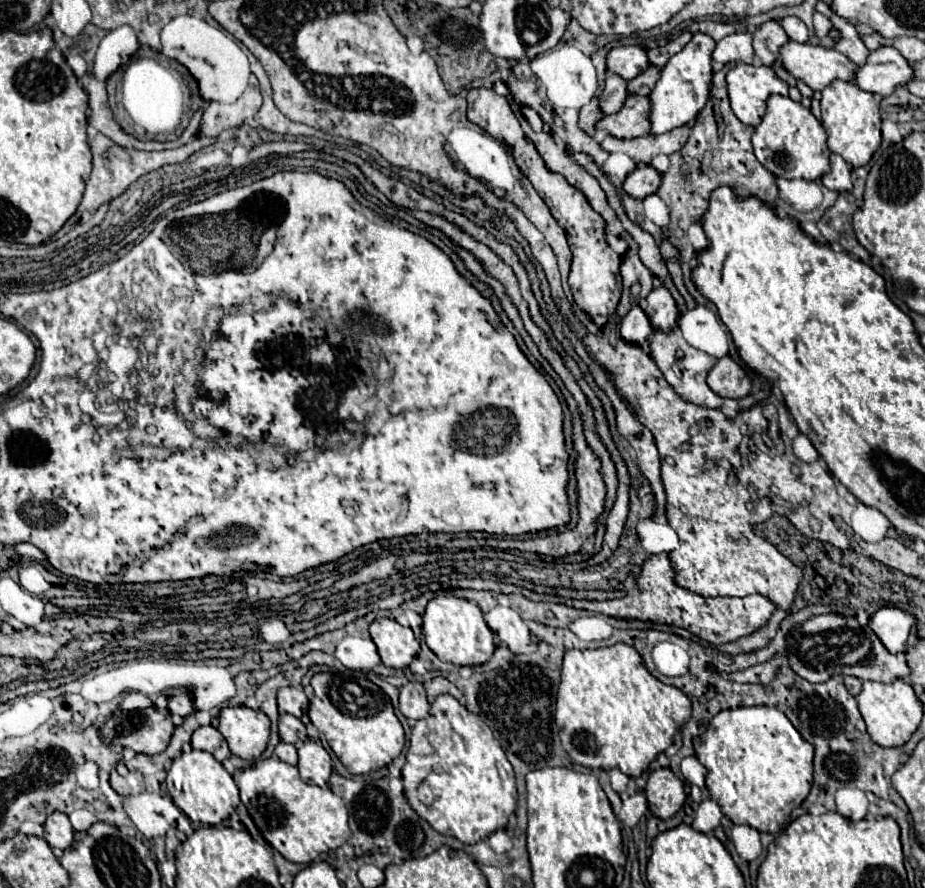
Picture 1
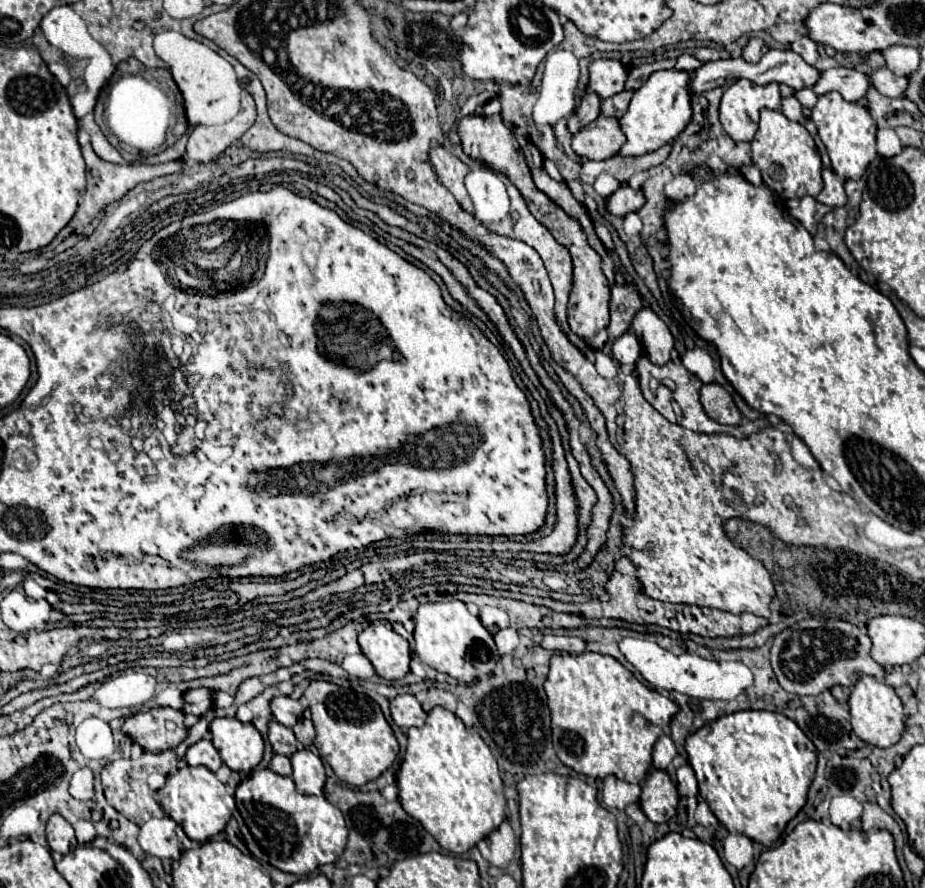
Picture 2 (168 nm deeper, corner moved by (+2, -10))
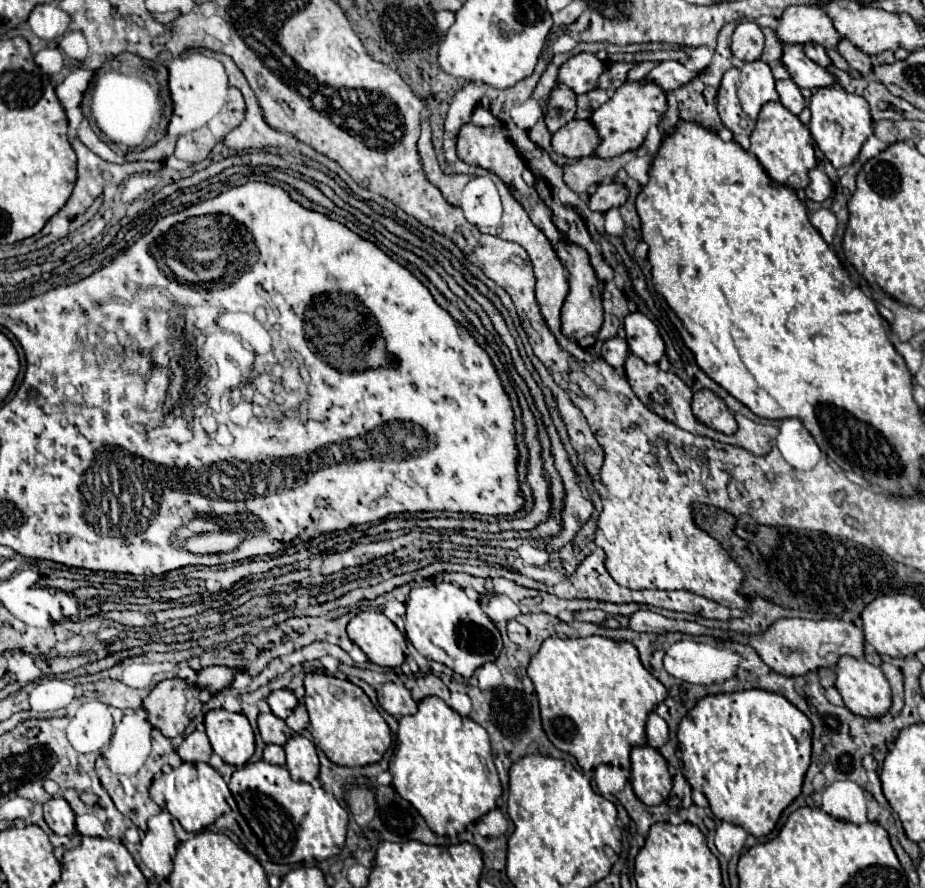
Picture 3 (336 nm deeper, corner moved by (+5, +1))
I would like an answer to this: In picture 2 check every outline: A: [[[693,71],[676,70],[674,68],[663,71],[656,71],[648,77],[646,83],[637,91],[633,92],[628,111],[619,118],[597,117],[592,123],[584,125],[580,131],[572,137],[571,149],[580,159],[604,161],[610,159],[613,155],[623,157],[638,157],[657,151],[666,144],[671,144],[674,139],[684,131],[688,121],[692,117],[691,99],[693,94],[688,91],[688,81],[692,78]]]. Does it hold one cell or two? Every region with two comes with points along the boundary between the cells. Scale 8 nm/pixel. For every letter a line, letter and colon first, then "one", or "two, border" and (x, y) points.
A: two, border (617, 118), (618, 126), (625, 138), (617, 150), (618, 153)

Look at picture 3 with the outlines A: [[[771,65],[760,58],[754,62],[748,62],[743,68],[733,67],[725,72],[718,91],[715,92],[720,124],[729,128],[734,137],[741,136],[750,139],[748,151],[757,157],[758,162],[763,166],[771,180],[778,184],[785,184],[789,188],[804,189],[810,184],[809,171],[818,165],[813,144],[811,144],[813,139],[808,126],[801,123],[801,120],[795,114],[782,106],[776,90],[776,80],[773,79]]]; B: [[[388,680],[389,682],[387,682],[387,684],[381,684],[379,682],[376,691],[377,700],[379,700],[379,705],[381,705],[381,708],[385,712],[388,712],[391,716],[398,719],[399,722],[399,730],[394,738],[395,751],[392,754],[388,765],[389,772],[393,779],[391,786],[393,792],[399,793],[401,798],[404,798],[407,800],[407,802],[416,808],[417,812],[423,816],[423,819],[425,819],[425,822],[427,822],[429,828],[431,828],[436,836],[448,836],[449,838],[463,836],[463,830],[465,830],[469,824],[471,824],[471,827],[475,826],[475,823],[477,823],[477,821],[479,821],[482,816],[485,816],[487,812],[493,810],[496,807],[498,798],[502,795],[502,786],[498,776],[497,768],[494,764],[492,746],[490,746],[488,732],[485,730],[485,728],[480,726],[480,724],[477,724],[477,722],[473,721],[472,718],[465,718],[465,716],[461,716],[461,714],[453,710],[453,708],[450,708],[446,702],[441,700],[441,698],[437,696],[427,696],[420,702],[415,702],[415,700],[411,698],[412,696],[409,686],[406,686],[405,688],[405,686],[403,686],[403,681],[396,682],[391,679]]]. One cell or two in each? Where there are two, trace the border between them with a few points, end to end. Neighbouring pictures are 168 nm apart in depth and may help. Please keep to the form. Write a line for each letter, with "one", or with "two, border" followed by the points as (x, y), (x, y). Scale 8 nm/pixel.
A: two, border (779, 101), (770, 100), (758, 111), (755, 125), (749, 138)
B: two, border (418, 702), (417, 710), (414, 713), (402, 715), (398, 719)

